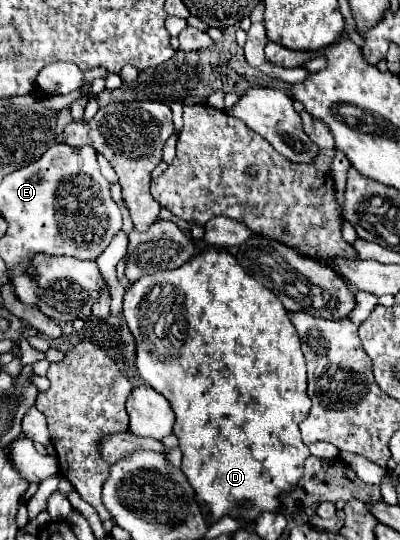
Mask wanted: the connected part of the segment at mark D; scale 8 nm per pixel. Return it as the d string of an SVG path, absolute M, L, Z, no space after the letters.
M206 247L178 269L172 269L166 273L158 271L134 281L124 293L124 319L136 339L136 349L138 349L136 367L140 377L146 381L146 385L162 393L170 401L176 413L174 435L178 437L180 449L184 455L182 473L194 487L204 511L210 511L210 521L214 523L222 515L244 515L248 521L254 521L262 511L278 511L280 503L276 497L298 483L300 475L304 473L304 461L310 455L308 447L302 443L300 429L298 429L298 423L302 423L310 411L310 399L306 393L306 363L300 351L298 333L292 321L288 319L288 311L280 303L280 299L272 291L262 287L254 277L250 277L230 251L218 249L218 247Z

